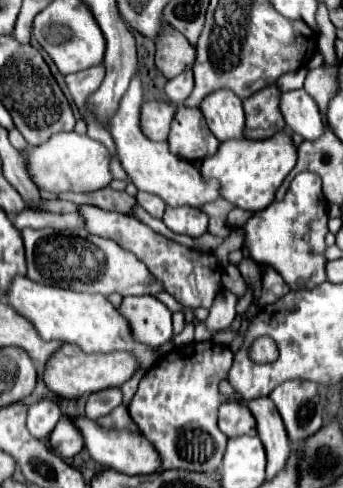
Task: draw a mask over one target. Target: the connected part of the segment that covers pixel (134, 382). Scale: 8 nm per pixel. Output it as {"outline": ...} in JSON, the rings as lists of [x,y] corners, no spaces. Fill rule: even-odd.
{"outline":[[[140,369],[138,370],[134,376],[125,382],[121,387],[121,391],[123,393],[123,405],[128,408],[137,388],[140,380],[147,374],[148,370]]]}

